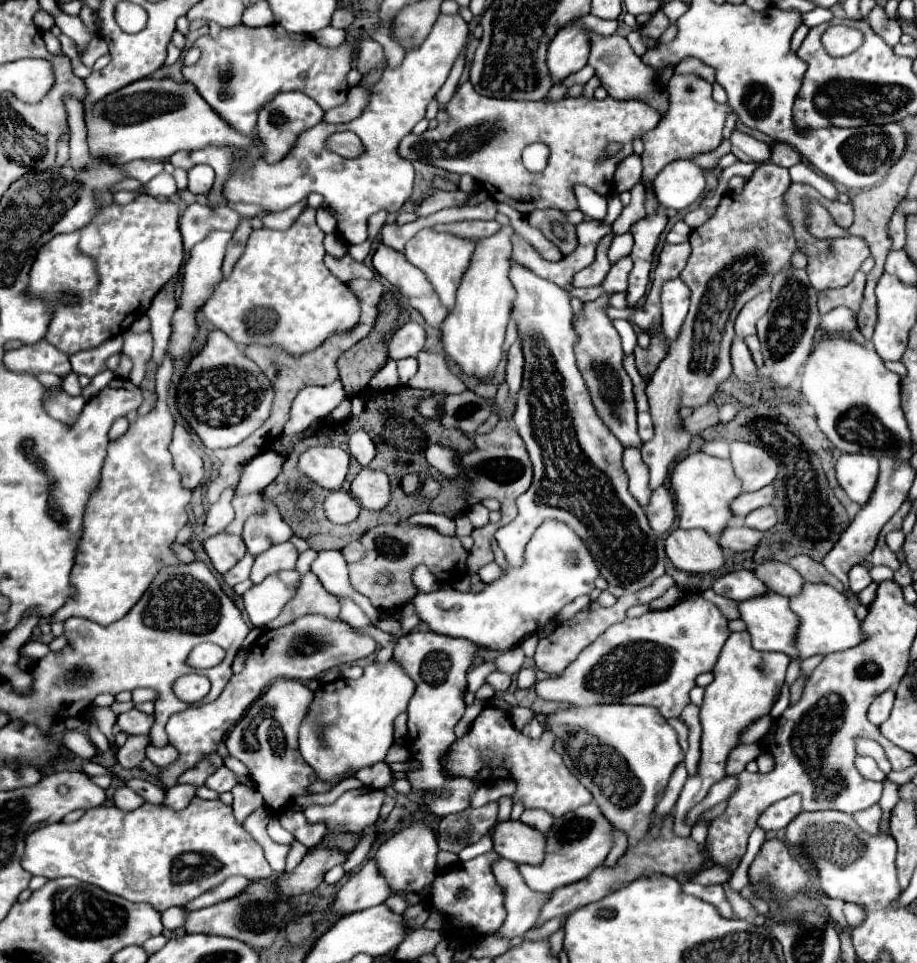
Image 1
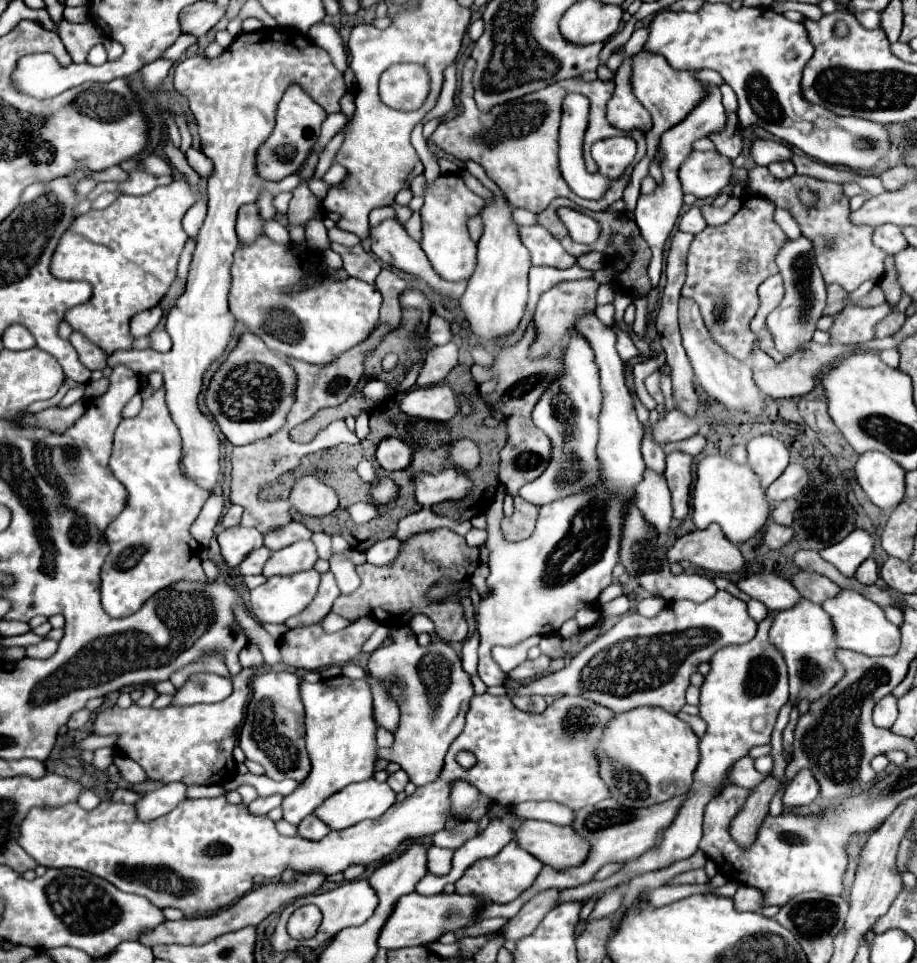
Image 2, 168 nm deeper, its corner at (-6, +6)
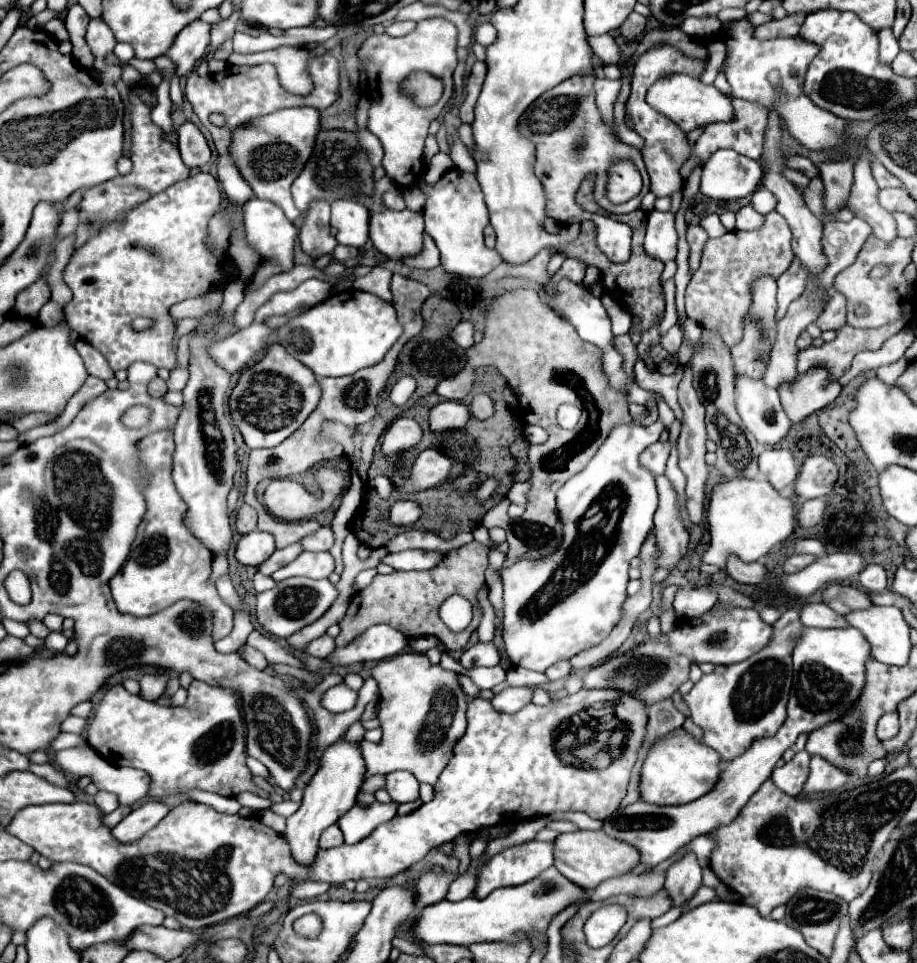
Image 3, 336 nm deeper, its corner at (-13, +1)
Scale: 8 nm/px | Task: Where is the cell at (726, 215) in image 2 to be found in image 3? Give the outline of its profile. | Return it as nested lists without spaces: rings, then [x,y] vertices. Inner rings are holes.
[[[752,205],[742,207],[736,213],[736,231],[750,231],[750,229],[758,229],[764,221],[764,215],[760,215]]]

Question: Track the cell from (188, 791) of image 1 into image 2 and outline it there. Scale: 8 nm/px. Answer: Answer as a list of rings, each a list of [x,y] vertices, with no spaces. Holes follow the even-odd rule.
[[[171,782],[153,792],[147,792],[139,802],[135,802],[137,818],[147,822],[147,820],[155,820],[155,818],[171,812],[181,800],[187,798],[185,788],[187,786],[181,782]]]

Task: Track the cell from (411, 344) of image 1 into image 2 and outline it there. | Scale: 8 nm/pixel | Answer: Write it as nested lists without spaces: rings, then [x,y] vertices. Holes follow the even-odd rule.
[[[433,314],[429,320],[429,340],[433,340],[433,344],[439,346],[439,344],[451,342],[451,338],[453,338],[451,324],[445,318]]]

